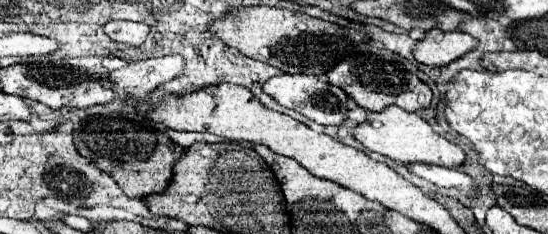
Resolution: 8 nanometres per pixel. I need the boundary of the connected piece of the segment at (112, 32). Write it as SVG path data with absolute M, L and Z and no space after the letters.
M113 20L105 24L105 34L127 46L141 46L149 34L149 26L143 22L129 22L129 20Z

